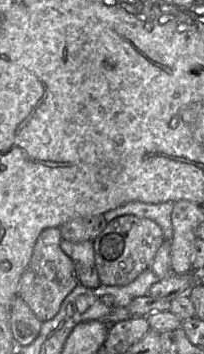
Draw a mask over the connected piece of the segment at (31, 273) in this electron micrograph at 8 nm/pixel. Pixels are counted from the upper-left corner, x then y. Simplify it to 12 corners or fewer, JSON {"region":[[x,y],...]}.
{"region":[[60,228],[40,234],[18,295],[41,322],[79,284]]}

